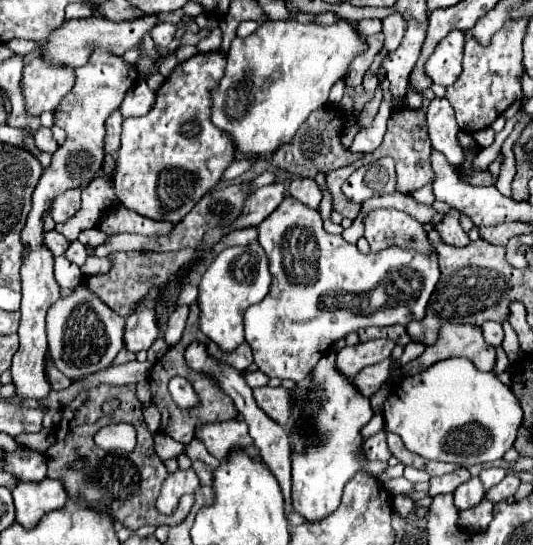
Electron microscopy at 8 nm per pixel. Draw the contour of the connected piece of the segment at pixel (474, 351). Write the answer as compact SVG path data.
M444 324L440 328L440 338L436 344L426 346L424 354L416 360L408 362L406 366L400 366L402 376L414 376L422 370L430 368L438 360L462 356L468 358L472 364L476 364L478 370L490 372L494 368L494 348L488 346L482 338L482 332L478 326L472 324Z

